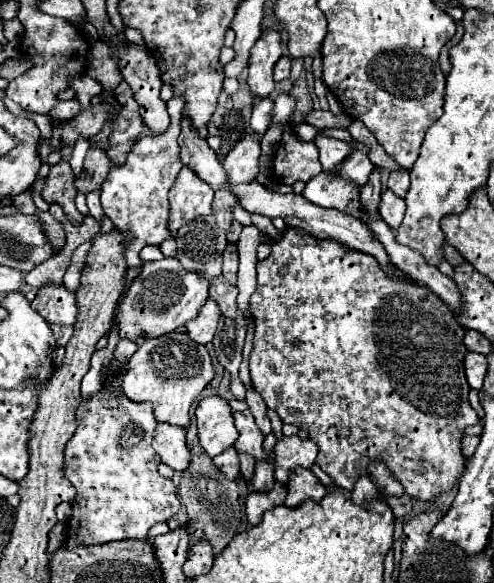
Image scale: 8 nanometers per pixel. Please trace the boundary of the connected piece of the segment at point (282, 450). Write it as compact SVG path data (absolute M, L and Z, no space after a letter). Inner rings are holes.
M283 435L277 439L275 447L275 479L281 483L287 483L289 471L297 465L301 467L311 467L317 457L317 445L311 439L299 439L297 435Z

